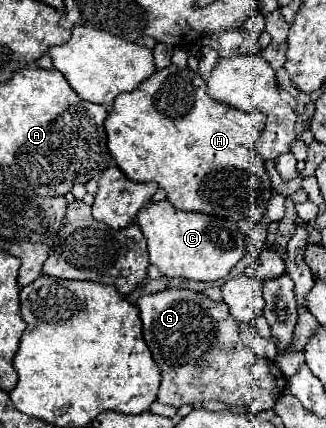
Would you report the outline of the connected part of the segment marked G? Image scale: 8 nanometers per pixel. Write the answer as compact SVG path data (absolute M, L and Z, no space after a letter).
M164 290L158 294L142 296L136 302L140 310L142 320L142 332L148 348L152 350L152 356L156 364L162 370L162 384L158 392L158 402L170 404L170 406L182 406L182 404L194 404L194 402L206 402L206 400L220 400L230 406L252 406L254 412L270 410L278 396L288 386L286 376L276 366L276 376L272 372L272 364L246 348L240 340L240 324L230 316L226 302L214 302L202 292L194 290Z

